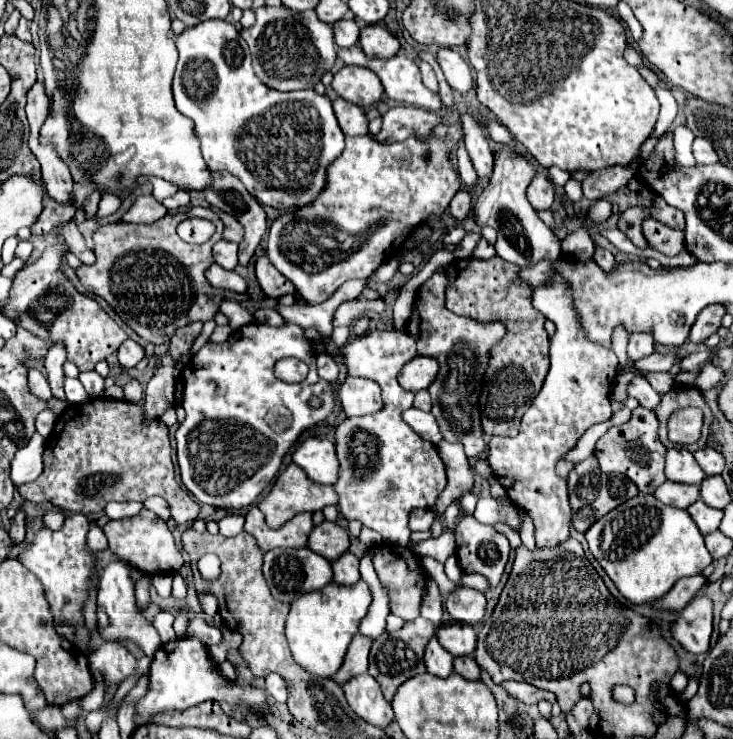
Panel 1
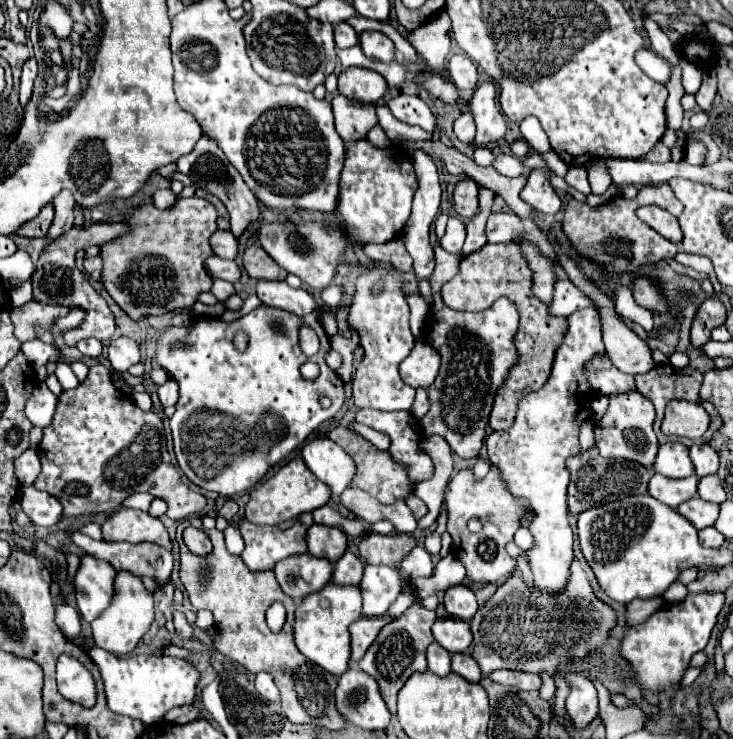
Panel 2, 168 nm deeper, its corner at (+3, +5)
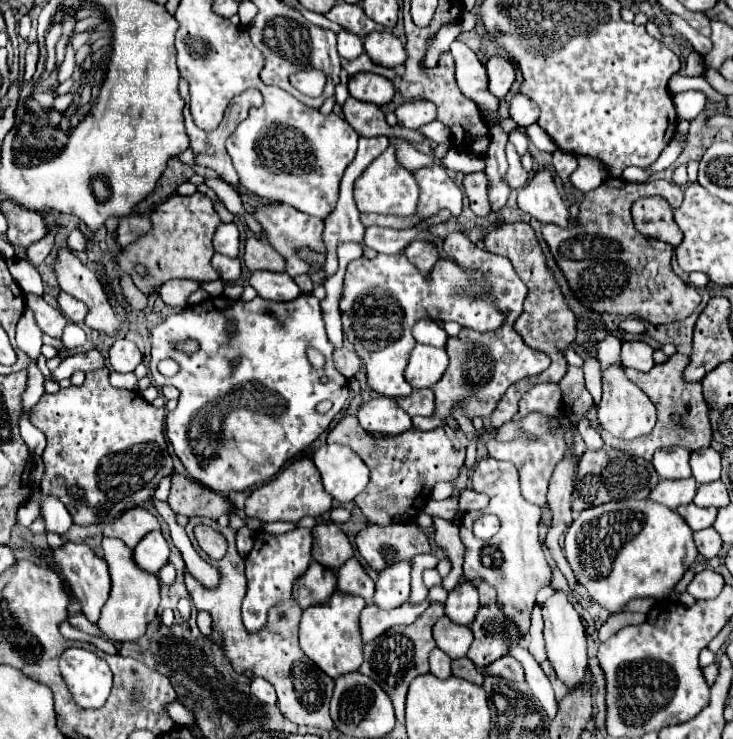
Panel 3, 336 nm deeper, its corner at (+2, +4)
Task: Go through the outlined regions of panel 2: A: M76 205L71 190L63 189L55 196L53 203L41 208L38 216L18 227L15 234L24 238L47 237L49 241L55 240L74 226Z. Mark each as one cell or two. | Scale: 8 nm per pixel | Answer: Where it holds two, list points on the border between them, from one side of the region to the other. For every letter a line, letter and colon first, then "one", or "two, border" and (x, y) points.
A: two, border (53, 203), (54, 214), (46, 233), (47, 236)

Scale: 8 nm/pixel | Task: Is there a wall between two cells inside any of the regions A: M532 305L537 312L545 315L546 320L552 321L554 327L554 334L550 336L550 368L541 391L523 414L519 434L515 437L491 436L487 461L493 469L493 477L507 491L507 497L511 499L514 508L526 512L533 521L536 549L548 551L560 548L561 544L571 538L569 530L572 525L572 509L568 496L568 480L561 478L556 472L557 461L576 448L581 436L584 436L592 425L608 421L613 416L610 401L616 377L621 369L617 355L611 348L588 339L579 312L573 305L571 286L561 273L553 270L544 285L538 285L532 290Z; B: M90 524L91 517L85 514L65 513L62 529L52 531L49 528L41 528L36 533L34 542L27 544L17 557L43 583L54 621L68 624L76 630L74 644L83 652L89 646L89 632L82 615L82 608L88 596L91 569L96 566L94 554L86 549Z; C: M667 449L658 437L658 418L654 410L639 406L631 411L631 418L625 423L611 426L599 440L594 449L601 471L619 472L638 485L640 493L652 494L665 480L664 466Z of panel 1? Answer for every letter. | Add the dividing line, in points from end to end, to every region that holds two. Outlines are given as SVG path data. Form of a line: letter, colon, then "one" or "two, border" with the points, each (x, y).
A: one
B: one
C: one

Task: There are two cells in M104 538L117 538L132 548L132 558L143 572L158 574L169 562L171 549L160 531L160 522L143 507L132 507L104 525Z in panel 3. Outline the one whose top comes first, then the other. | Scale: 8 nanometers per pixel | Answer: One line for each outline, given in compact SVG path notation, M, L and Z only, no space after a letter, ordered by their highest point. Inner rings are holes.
M132 507L113 522L104 525L104 538L117 538L127 547L135 548L152 530L160 530L157 516L143 507Z
M152 530L132 548L132 558L143 572L156 573L169 562L171 549L160 530Z

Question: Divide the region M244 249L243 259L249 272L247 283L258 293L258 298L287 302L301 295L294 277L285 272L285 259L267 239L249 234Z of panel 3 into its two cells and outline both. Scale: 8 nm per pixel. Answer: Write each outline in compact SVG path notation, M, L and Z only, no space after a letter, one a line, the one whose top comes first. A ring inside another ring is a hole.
M249 234L244 249L243 259L249 273L259 270L285 272L285 259L277 253L267 239Z
M259 270L250 272L247 277L248 285L255 289L258 298L287 302L295 300L302 293L294 277L290 277L286 272Z

